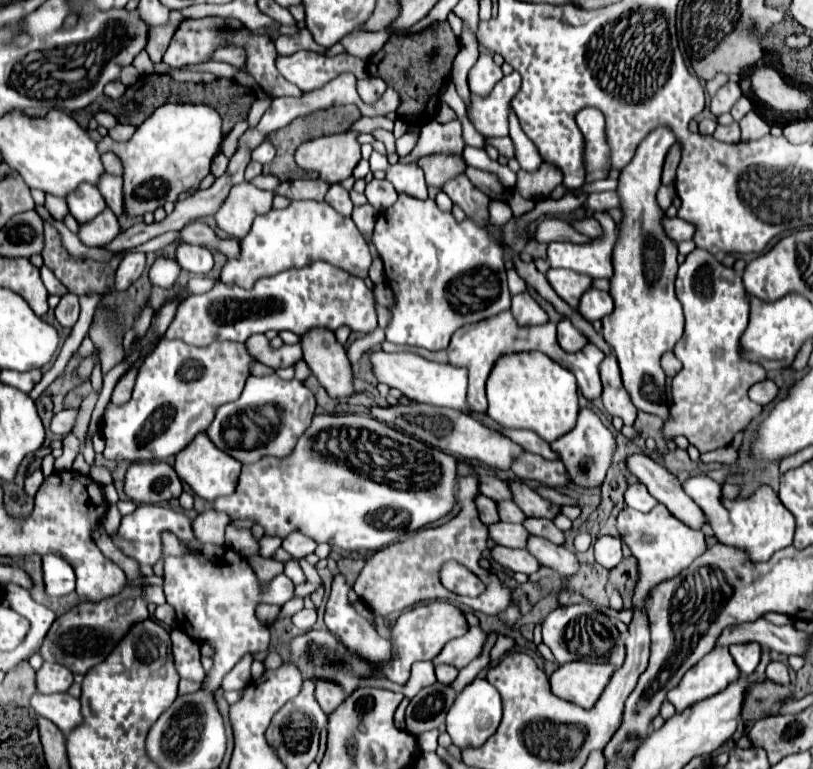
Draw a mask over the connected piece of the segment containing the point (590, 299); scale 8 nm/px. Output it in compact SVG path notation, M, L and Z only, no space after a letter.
M588 290L584 294L584 302L580 300L580 306L578 306L578 312L584 314L588 322L602 320L612 310L614 310L614 300L608 292L602 292L602 290Z

